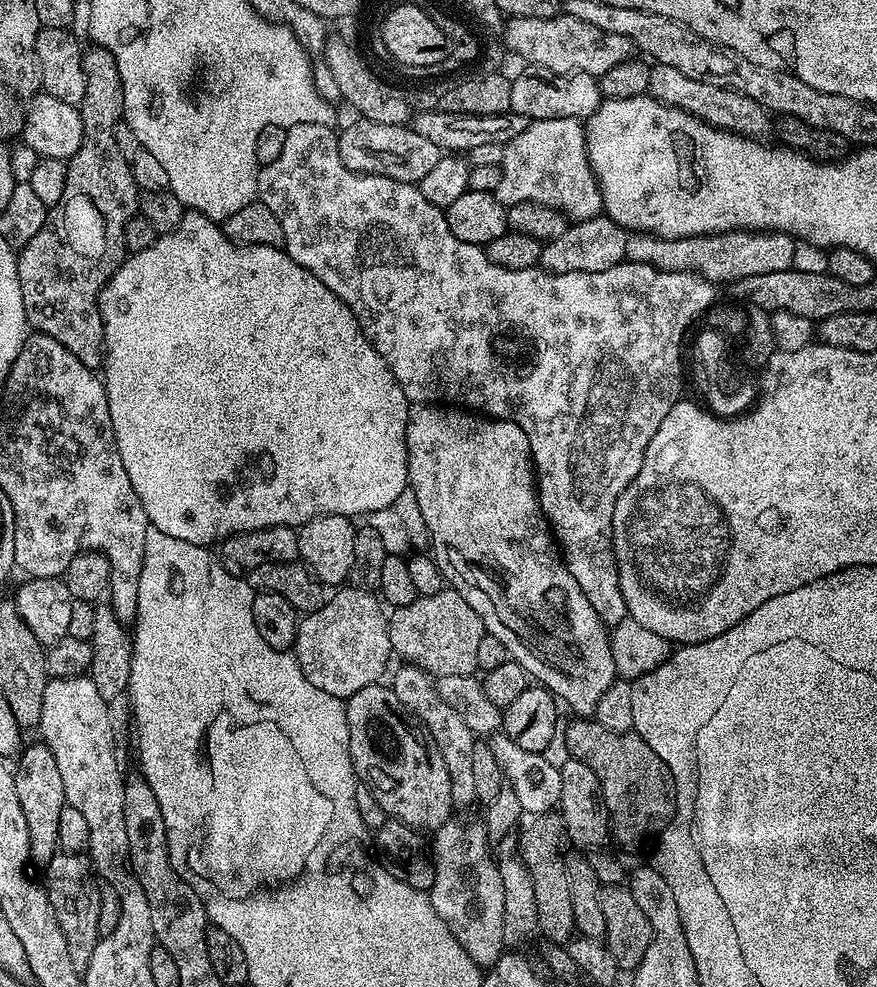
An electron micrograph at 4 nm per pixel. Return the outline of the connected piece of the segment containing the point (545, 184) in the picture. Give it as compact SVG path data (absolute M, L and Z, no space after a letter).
M573 116L531 121L518 138L504 145L504 160L499 166L500 181L494 194L506 206L538 202L557 208L572 222L601 215L604 200L588 161L586 128Z

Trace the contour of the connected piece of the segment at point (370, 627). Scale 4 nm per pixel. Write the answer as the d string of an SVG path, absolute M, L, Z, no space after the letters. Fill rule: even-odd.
M344 586L333 592L321 608L307 613L297 623L294 655L304 677L318 690L347 698L377 683L394 653L381 601L366 588Z

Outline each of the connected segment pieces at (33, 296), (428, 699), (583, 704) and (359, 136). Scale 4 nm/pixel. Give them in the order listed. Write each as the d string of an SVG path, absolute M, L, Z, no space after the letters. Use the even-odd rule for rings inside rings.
M92 46L89 47L89 49L84 52L86 94L82 98L80 105L78 105L80 117L82 118L82 134L84 135L82 138L82 146L78 146L76 153L72 155L72 159L67 161L68 173L66 174L66 190L62 190L62 198L58 198L56 205L48 209L48 217L42 226L42 230L38 230L38 234L34 234L34 238L30 238L30 242L26 242L24 247L19 249L16 269L18 270L18 282L22 290L22 302L26 310L29 329L35 330L41 336L54 338L54 342L60 342L62 346L66 346L66 350L70 350L70 354L74 354L74 358L78 358L78 362L82 362L88 368L96 370L103 365L106 355L104 324L100 320L100 291L102 291L105 284L112 279L112 275L116 273L117 268L119 268L126 259L124 231L126 230L128 221L131 220L133 216L137 215L138 212L138 187L135 178L132 177L132 164L124 157L116 141L116 128L122 123L122 117L124 115L124 91L122 90L122 82L118 74L118 66L114 62L114 58L105 48Z
M405 663L400 667L404 668L398 669L390 681L390 687L398 698L400 708L404 710L409 708L413 712L409 713L423 725L432 743L436 745L438 754L442 754L446 774L450 774L452 779L453 801L460 802L460 800L468 799L471 801L476 795L472 751L478 743L477 737L470 730L470 726L466 726L466 722L462 722L458 710L454 710L452 706L446 706L446 702L442 702L442 698L436 693L433 677L429 673L423 672L415 664Z
M417 404L408 413L406 450L408 451L408 483L414 492L431 536L431 555L434 557L436 565L442 570L447 587L462 594L462 598L466 598L466 602L470 602L470 606L474 606L478 618L482 618L486 632L502 642L507 655L525 668L529 677L537 685L547 688L557 701L564 703L565 700L576 711L577 717L591 717L596 711L599 700L618 680L614 660L611 657L610 632L606 625L600 621L598 614L594 614L594 606L590 606L586 594L582 594L578 582L574 582L570 570L564 565L561 553L558 551L554 533L540 505L538 481L534 475L530 442L522 430L522 426L518 426L512 420L497 420L483 414L473 414L471 411L461 410L456 406Z
M361 118L356 122L357 124L350 125L345 132L339 133L340 157L351 172L362 172L365 176L385 176L394 178L398 182L419 185L420 180L426 178L426 174L430 174L430 170L434 170L434 166L438 166L442 149L434 146L434 142L430 142L430 138L422 138L422 134L418 134L411 126L378 125Z

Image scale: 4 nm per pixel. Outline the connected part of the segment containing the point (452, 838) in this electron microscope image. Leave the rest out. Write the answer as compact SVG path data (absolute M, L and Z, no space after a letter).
M449 815L440 825L438 834L430 843L430 852L436 861L434 870L434 903L438 918L458 938L462 950L470 954L481 970L498 962L505 951L503 940L503 888L497 857L488 849L490 837L479 815Z

